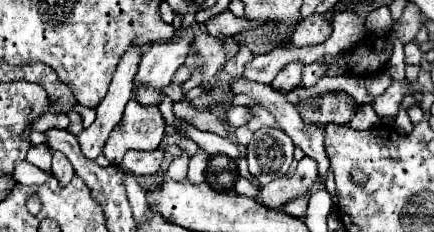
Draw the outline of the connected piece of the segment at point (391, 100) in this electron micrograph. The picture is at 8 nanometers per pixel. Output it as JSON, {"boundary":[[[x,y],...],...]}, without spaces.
{"boundary":[[[403,80],[403,82],[393,82],[381,96],[377,96],[373,100],[373,110],[377,112],[377,116],[397,116],[399,104],[405,96],[409,96],[413,90],[413,86]]]}

